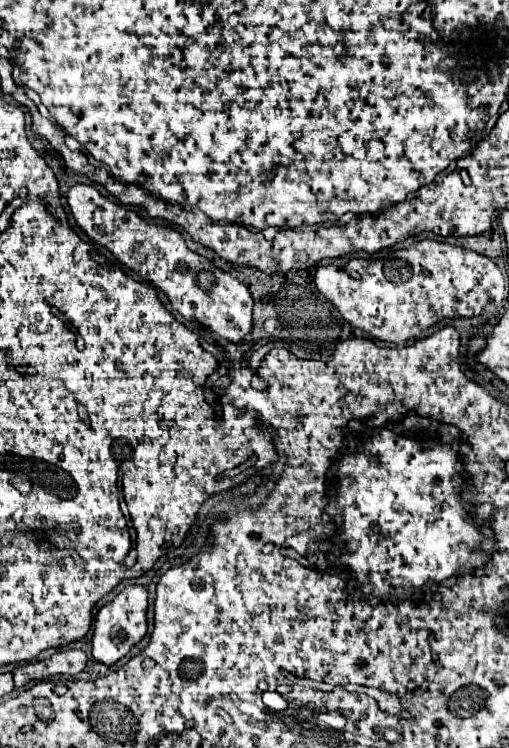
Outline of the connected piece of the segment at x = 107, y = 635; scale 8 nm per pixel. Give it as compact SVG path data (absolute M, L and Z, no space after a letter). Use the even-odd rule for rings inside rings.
M128 584L124 590L116 594L116 598L104 604L94 622L94 636L92 636L92 656L94 660L110 666L118 662L122 656L130 652L130 648L146 634L146 608L148 608L148 594L144 586Z

